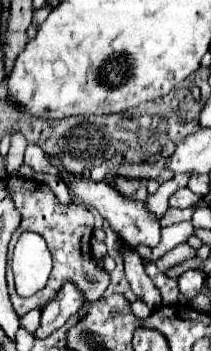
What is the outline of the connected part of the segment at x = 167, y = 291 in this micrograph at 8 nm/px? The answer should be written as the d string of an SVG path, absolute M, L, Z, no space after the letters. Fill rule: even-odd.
M144 264L146 274L152 278L156 288L162 292L162 304L174 304L176 302L176 280L162 274L156 264Z

